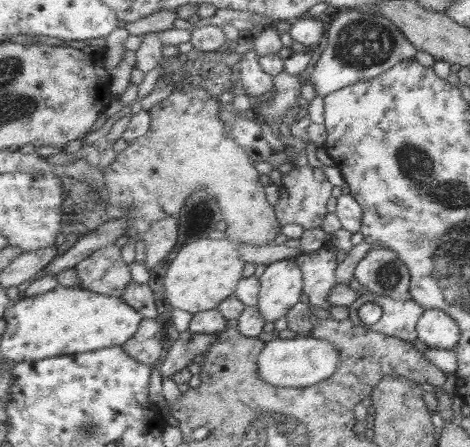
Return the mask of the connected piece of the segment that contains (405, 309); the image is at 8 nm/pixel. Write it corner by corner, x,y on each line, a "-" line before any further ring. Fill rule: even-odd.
358,294
356,300
348,307
347,319
355,326
361,325
357,316
359,307
367,302
377,303
381,307
381,318
367,328
385,336
413,342
416,339
417,320
423,313
422,306
410,299
392,300
377,294

